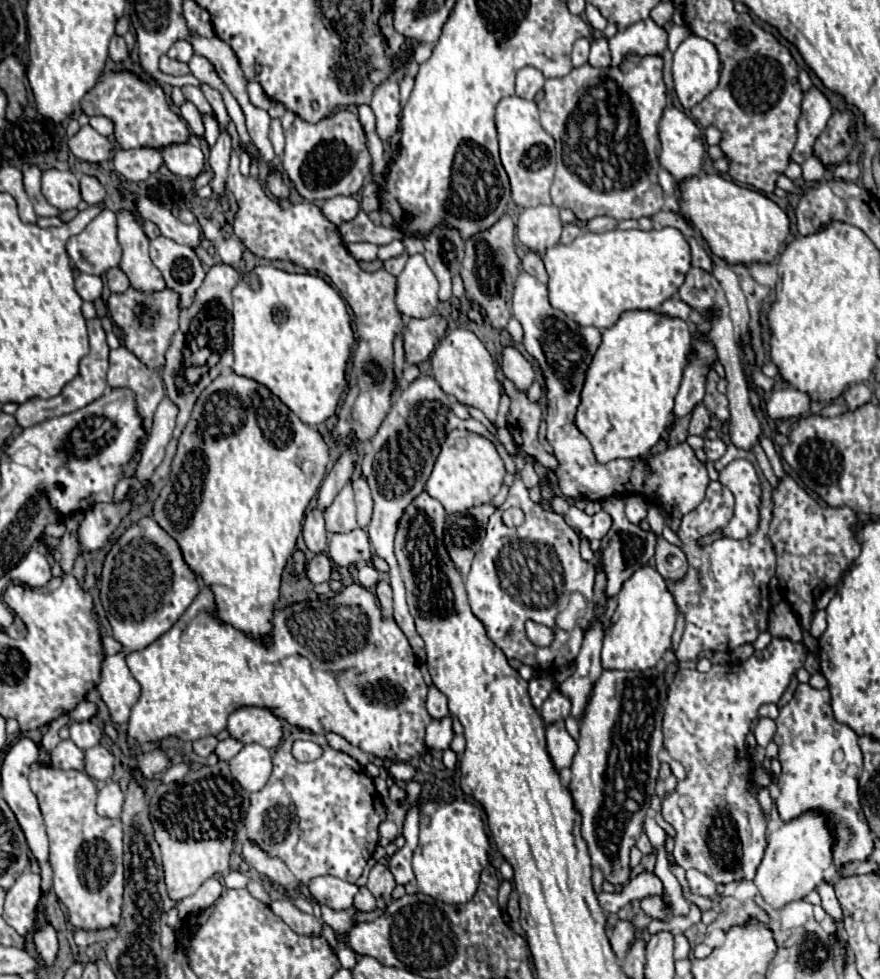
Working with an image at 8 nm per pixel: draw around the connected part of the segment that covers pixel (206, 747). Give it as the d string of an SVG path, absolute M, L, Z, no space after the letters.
M206 736L206 738L200 738L200 740L196 740L196 742L194 742L194 752L196 752L200 758L208 758L208 756L214 752L216 744L218 744L216 736Z

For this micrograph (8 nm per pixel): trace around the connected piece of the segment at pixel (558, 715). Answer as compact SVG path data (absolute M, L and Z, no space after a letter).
M552 690L542 706L544 722L550 724L556 720L566 720L568 716L570 716L570 698L560 690Z

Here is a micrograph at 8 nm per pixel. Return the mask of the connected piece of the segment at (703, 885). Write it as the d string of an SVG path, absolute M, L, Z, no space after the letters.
M688 870L686 872L686 880L688 880L688 886L690 886L692 894L712 897L710 896L712 889L716 894L716 884L706 874L700 874L698 870Z

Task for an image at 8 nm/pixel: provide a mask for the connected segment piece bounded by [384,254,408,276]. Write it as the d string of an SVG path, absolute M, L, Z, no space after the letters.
M402 254L400 258L390 258L390 260L386 260L384 262L384 270L388 270L390 274L394 274L394 276L398 276L400 272L402 272L402 268L404 268L404 264L406 264L406 254Z

